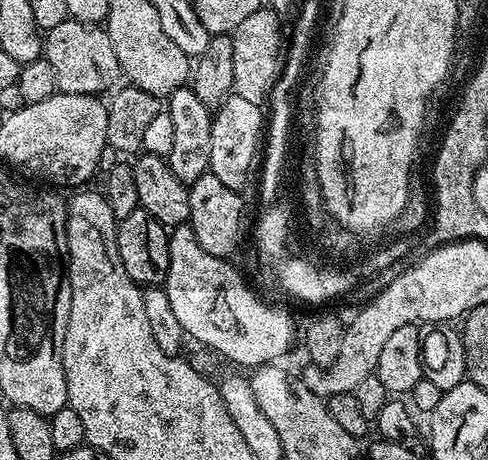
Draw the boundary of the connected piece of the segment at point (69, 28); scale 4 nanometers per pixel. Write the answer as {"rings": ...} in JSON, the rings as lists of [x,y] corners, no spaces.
{"rings":[[[67,20],[58,23],[58,27],[47,30],[43,34],[43,61],[50,63],[54,71],[54,79],[58,79],[58,90],[70,95],[104,95],[104,92],[121,76],[118,55],[114,55],[114,43],[110,43],[107,28],[100,25],[87,25],[81,21]]]}

